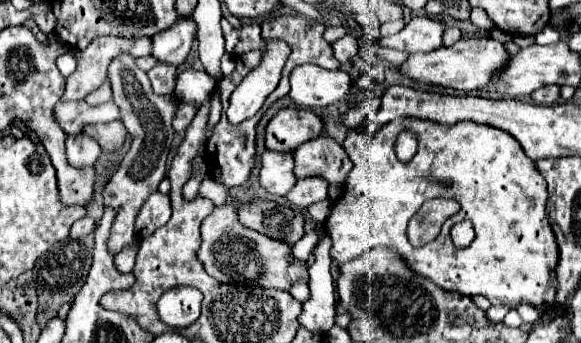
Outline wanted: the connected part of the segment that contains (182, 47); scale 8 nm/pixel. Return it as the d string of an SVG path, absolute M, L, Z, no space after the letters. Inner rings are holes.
M191 18L179 20L169 30L153 36L151 56L157 58L157 62L161 64L171 64L179 68L191 50L195 34L197 34L197 24Z

